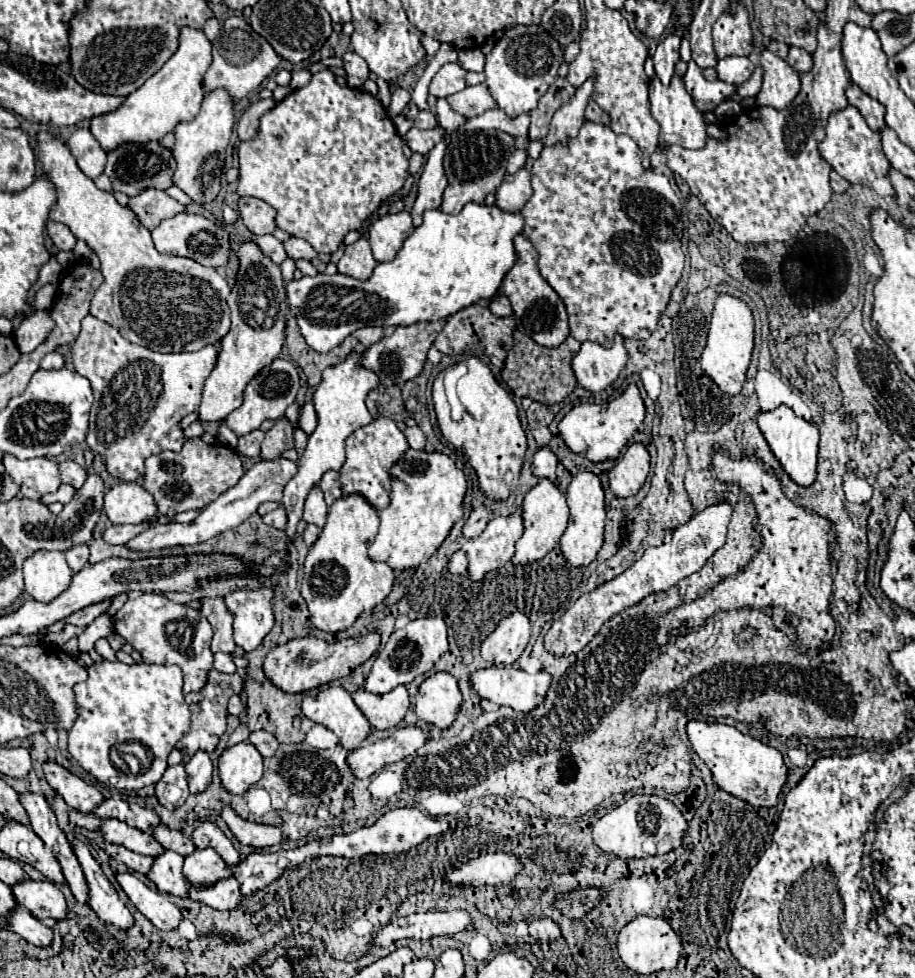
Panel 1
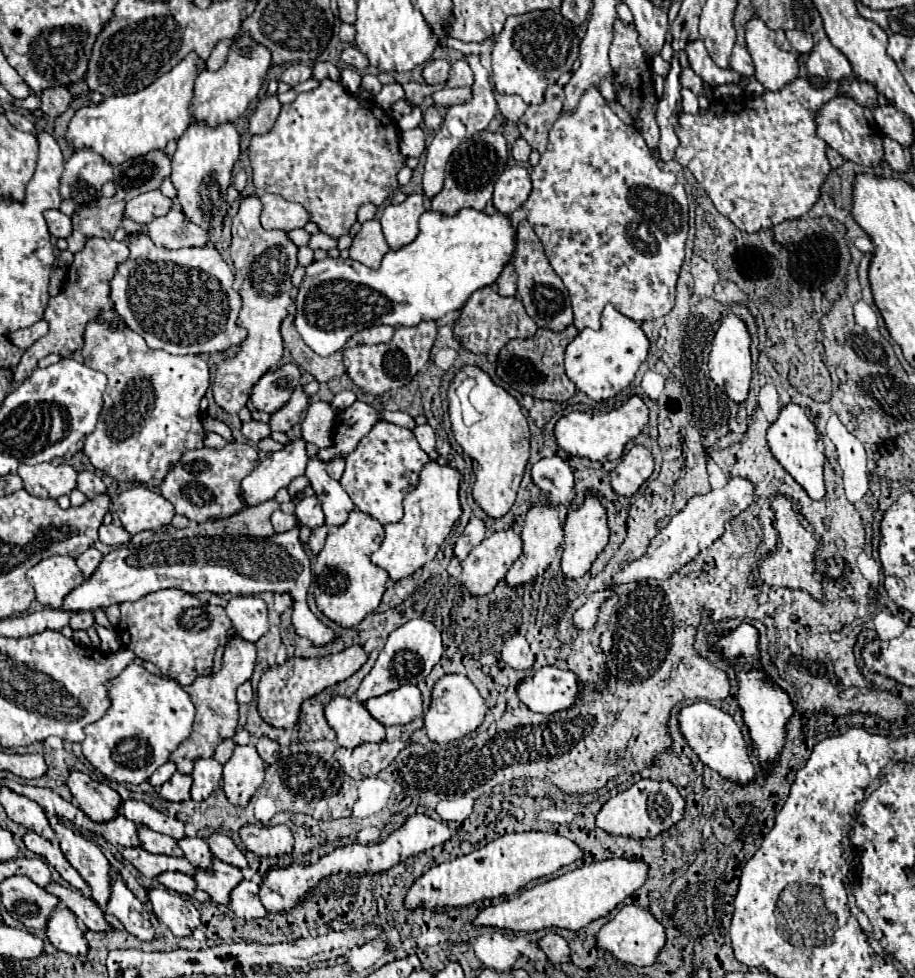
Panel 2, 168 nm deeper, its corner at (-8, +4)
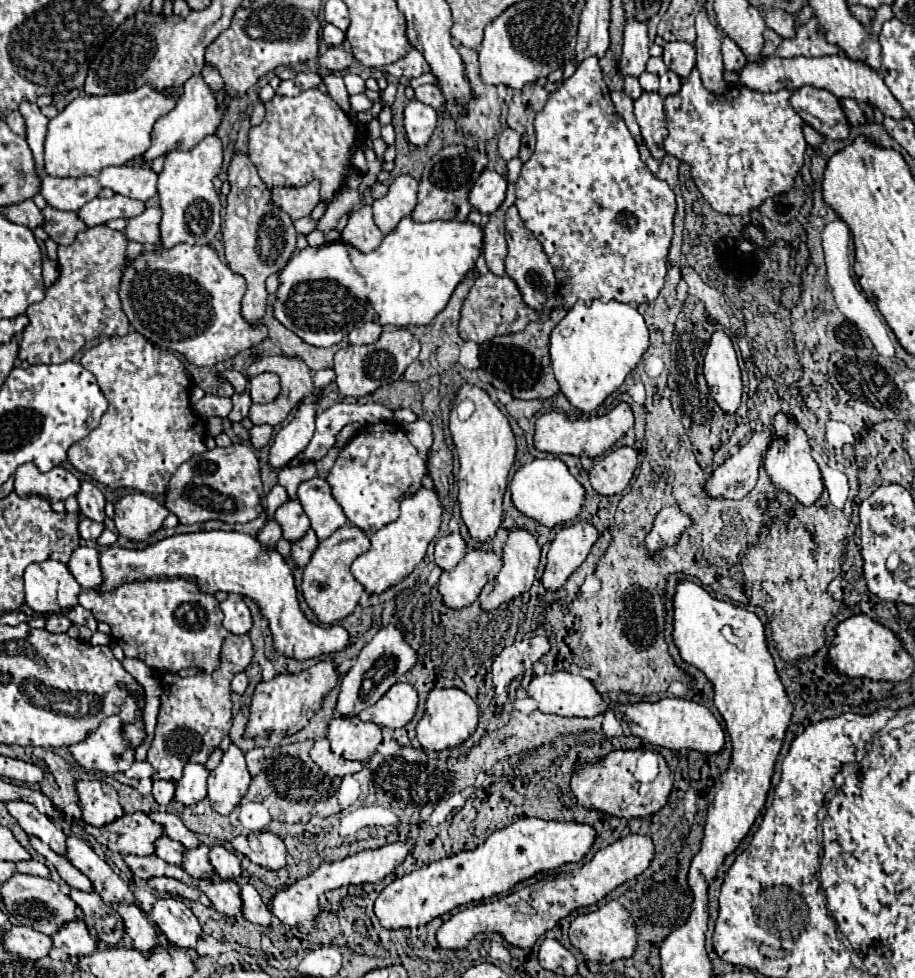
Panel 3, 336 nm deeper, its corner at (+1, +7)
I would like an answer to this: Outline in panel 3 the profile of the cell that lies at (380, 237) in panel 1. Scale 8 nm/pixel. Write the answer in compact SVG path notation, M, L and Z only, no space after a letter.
M399 176L391 182L389 194L373 202L375 224L383 234L393 232L399 220L409 216L417 206L417 182L411 176Z

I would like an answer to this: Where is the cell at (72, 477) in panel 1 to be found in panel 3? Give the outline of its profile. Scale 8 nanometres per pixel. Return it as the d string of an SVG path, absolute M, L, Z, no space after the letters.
M87 480L81 482L81 490L77 492L77 500L79 500L79 510L83 516L87 516L95 522L105 520L105 510L103 510L105 496L93 482L87 482Z

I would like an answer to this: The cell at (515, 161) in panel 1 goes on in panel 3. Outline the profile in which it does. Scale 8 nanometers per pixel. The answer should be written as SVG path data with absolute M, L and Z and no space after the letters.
M505 128L501 134L499 134L499 154L503 160L511 160L519 154L519 146L521 146L521 140L519 140L519 134L511 128Z

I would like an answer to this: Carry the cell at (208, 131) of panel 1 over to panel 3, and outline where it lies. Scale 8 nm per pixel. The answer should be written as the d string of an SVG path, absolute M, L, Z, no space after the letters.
M215 134L205 136L189 152L173 150L165 156L165 166L159 174L159 204L163 210L161 220L161 246L175 244L209 244L221 226L221 202L213 188L213 178L223 166L223 144Z

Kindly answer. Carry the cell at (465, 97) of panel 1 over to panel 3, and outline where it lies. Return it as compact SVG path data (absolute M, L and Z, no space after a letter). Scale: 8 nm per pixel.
M425 84L425 86L415 88L415 98L423 104L433 106L435 110L441 110L445 104L445 96L437 84Z

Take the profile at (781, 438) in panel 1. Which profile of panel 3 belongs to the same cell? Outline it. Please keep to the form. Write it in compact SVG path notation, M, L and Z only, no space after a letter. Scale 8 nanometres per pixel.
M777 412L773 416L771 432L773 432L773 440L763 456L763 466L765 466L767 474L771 476L771 482L779 490L793 494L801 504L805 504L805 506L813 504L823 492L823 480L821 480L819 466L811 456L811 446L807 442L807 434L803 432L803 428L799 428L795 416L789 412Z

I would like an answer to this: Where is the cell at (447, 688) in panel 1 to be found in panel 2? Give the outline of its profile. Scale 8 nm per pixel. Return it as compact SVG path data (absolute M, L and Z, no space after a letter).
M444 675L432 689L432 703L430 709L424 715L424 727L426 735L432 743L446 745L456 739L462 739L464 735L476 731L486 715L486 703L472 685L472 681L464 675Z

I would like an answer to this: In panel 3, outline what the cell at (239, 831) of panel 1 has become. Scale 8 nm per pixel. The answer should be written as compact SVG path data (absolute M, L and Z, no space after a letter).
M269 830L251 832L249 836L237 836L231 840L231 844L237 852L245 854L251 862L267 870L281 870L285 866L285 844L277 834Z

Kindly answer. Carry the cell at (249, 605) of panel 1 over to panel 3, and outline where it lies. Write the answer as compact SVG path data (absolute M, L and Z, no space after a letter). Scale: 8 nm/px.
M227 596L221 602L221 610L225 614L223 626L231 634L247 634L251 630L251 622L253 622L251 610L239 596Z

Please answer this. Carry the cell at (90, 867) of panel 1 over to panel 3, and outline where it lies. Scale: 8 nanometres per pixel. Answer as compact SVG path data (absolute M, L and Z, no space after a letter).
M113 904L113 910L123 918L125 932L131 936L135 950L147 956L159 948L159 936L137 904Z

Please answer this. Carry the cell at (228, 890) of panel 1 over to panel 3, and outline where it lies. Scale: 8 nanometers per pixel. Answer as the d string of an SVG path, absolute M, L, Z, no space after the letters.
M251 884L241 886L241 914L249 922L255 922L255 924L261 924L261 926L269 926L271 918L273 918L271 912L267 910L267 906L263 904L259 892Z

